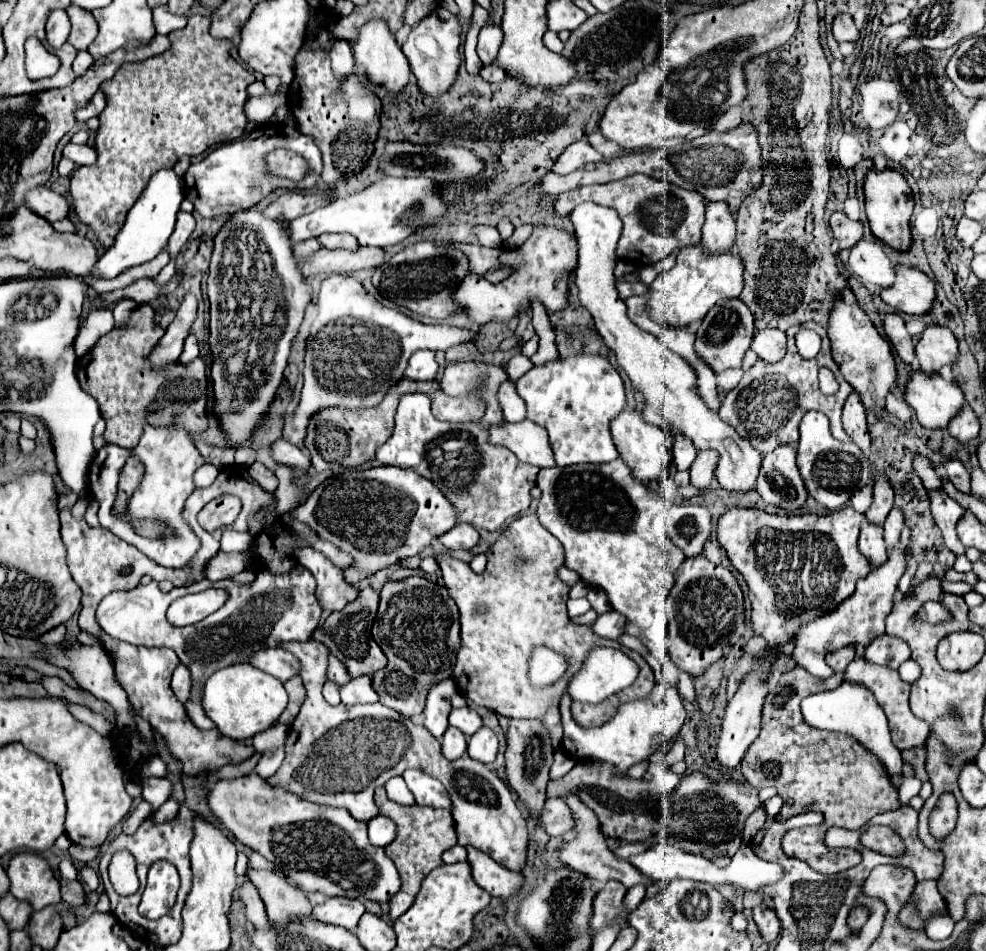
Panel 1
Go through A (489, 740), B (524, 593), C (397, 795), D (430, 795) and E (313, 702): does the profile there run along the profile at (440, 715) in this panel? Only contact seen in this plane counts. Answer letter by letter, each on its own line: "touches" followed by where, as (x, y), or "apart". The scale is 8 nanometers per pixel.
A: apart
B: touches (455, 683)
C: apart
D: apart
E: touches (429, 732)

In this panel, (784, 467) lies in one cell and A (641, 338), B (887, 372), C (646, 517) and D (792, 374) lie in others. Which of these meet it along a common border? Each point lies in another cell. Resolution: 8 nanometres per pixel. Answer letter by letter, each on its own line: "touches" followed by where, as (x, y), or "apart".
A: touches (758, 471)
B: apart
C: apart
D: touches (780, 446)

